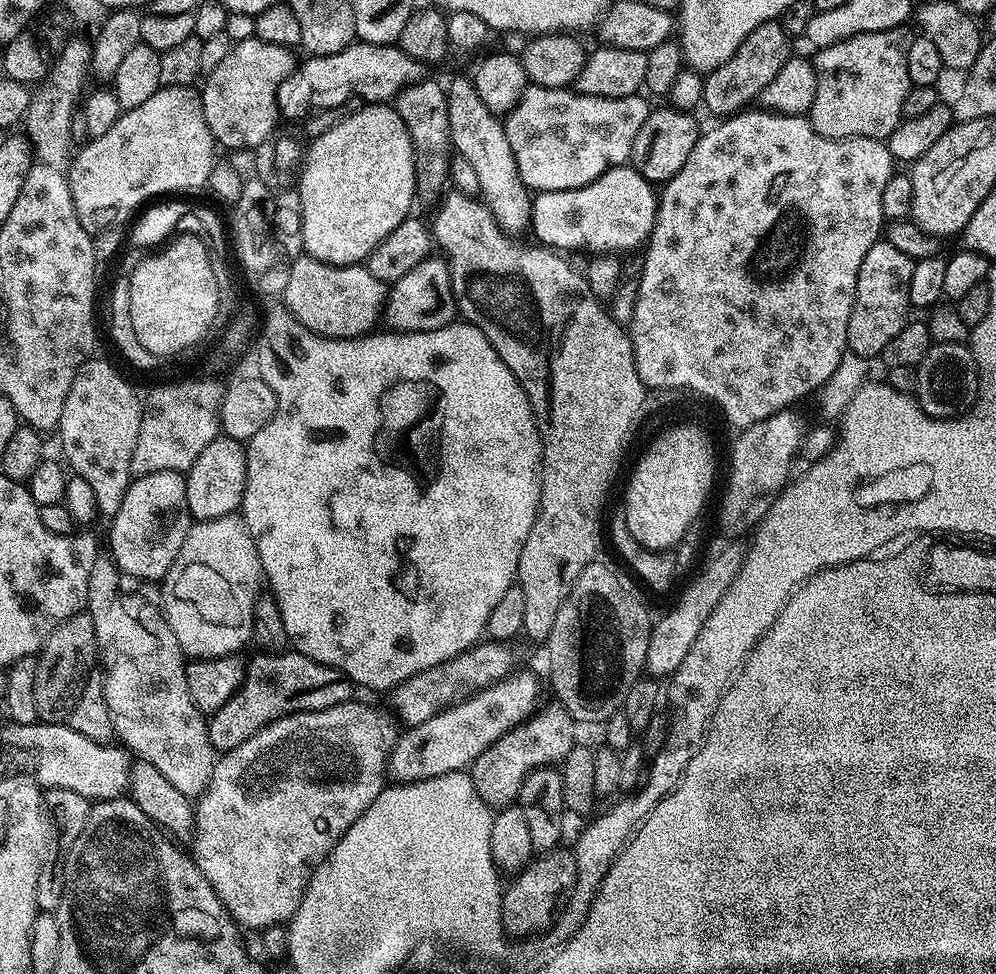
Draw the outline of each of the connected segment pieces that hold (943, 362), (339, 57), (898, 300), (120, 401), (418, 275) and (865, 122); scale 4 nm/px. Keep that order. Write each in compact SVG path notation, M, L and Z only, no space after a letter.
M933 343L931 350L926 354L926 358L922 358L922 362L916 365L917 370L917 386L915 390L915 398L920 404L920 408L924 411L925 416L933 416L935 420L947 420L954 416L959 416L968 411L973 404L976 403L976 395L980 389L980 375L976 369L976 363L974 362L974 354L971 347L967 343Z
M354 42L338 54L308 56L291 76L278 86L276 111L288 120L303 121L323 108L347 105L351 96L361 96L364 102L392 102L405 88L425 79L425 65L418 63L396 44L366 44Z
M887 238L876 241L858 270L858 286L854 294L854 306L850 310L850 326L846 326L848 352L856 356L879 357L880 351L906 326L913 311L910 302L910 278L914 274L914 262L902 250L890 246Z
M99 358L88 360L80 367L70 386L70 394L66 394L66 406L62 406L58 435L67 458L65 461L75 475L84 478L93 487L95 497L98 498L99 513L106 514L108 518L116 514L118 506L122 506L122 498L133 479L130 458L134 454L134 442L138 442L141 411L141 397L136 397L135 390L120 377L119 370L110 361Z
M444 258L436 259L418 262L410 274L398 278L398 282L391 285L388 303L382 313L386 324L388 320L389 329L398 332L433 332L457 319L456 296L452 292L448 261Z
M908 26L846 38L815 53L816 93L810 119L818 134L835 140L865 136L887 141L904 119L902 102L914 86L906 74L906 50L914 35Z

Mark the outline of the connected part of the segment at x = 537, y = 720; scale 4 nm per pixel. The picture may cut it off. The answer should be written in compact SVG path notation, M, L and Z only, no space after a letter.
M552 702L549 708L541 707L523 724L510 729L498 742L494 742L470 765L470 775L474 782L474 790L487 804L489 809L499 810L517 803L520 791L532 772L539 768L558 766L570 754L570 750L578 743L576 736L577 721L559 702Z

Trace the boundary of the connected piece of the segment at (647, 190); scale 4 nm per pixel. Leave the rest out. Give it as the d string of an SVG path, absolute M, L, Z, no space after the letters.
M611 168L581 188L536 192L530 232L553 250L589 248L592 254L625 254L652 235L657 203L657 189L636 168Z

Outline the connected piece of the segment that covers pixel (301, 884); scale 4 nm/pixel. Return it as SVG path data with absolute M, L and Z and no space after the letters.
M349 702L330 706L326 710L317 712L290 714L283 716L280 720L275 720L273 724L268 724L262 730L258 730L258 734L246 738L246 742L234 746L217 759L210 782L195 801L190 855L200 873L206 878L206 882L210 882L214 894L218 894L224 909L232 915L233 920L241 929L265 930L276 925L287 925L302 902L304 892L312 877L312 871L328 857L330 850L334 850L334 846L340 841L342 834L346 834L346 830L350 830L350 826L354 826L354 822L358 822L358 818L362 818L362 814L368 809L370 802L374 802L374 798L378 798L378 794L384 791L386 787L384 776L386 780L388 758L392 747L396 745L398 728L389 715L383 716L378 709L371 708L368 704L356 703Z

